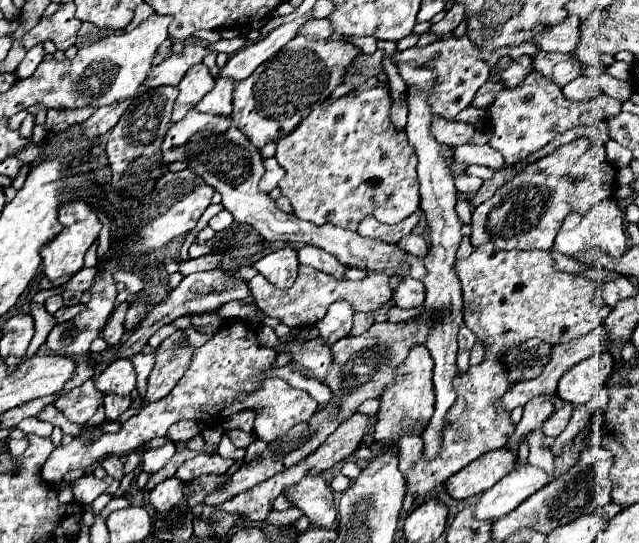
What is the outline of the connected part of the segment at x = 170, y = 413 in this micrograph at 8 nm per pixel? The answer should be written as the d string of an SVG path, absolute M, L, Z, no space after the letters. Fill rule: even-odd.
M243 320L227 322L205 346L197 348L193 362L177 386L159 402L143 406L143 410L121 424L119 432L103 432L99 438L89 442L85 436L73 438L67 446L57 446L55 452L47 458L43 466L43 480L59 484L61 476L73 470L85 472L103 462L107 456L121 456L137 450L145 440L155 436L165 436L169 426L179 420L203 420L209 426L217 425L218 418L225 419L245 409L262 407L256 414L253 431L257 438L270 443L280 436L285 436L295 424L309 422L317 410L317 402L303 390L289 386L281 378L259 380L259 372L267 370L275 360L277 352L257 344L255 332L247 328Z

